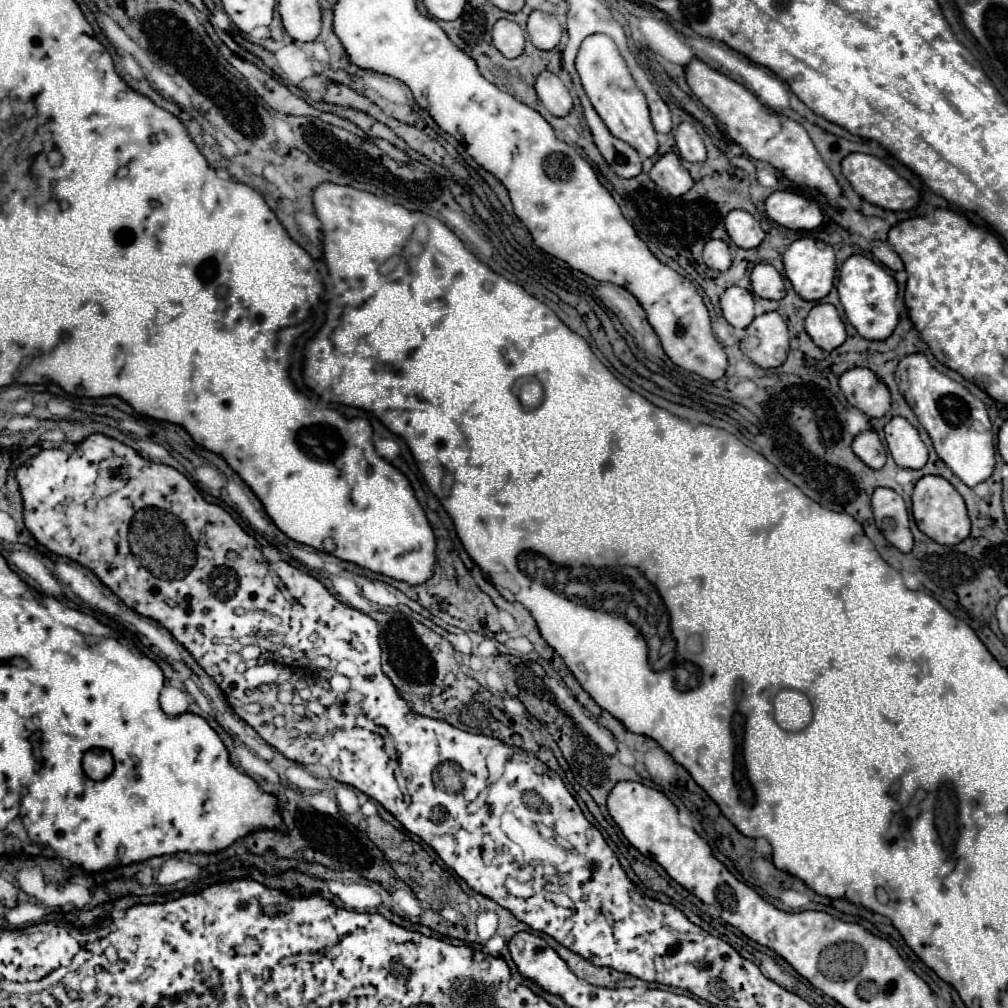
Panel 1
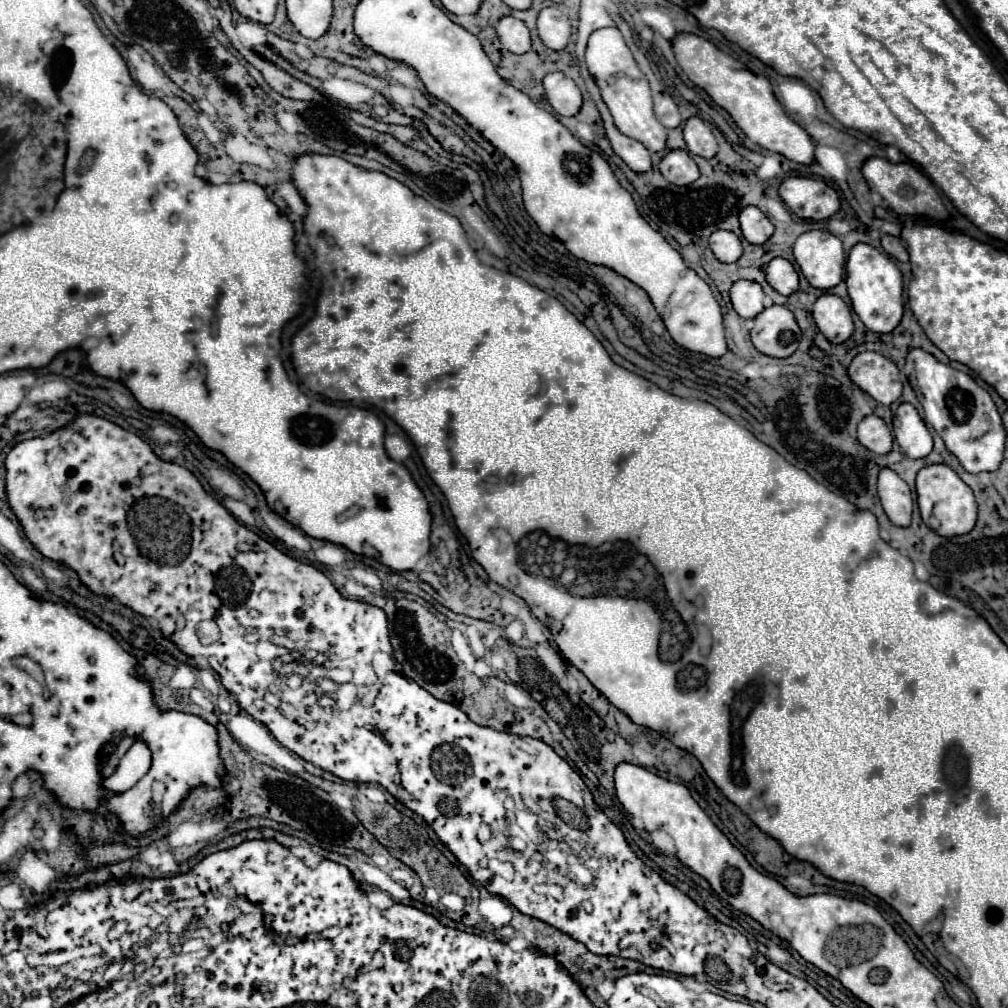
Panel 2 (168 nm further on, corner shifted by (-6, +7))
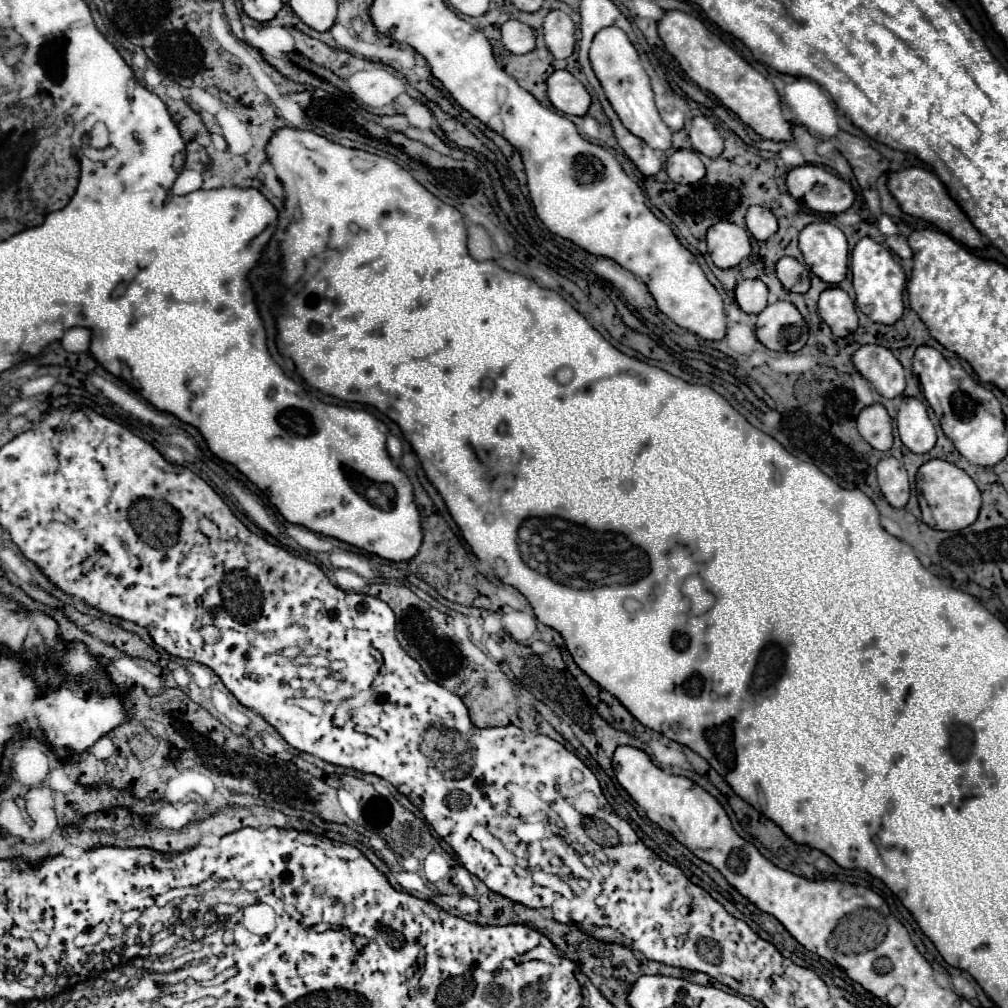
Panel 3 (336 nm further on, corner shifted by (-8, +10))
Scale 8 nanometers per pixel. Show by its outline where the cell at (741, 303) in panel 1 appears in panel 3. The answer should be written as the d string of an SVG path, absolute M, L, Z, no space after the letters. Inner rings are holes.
M743 279L735 287L735 299L745 313L761 313L767 307L767 287L761 279Z

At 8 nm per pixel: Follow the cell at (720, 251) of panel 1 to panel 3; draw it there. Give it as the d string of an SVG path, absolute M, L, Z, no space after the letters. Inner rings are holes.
M719 221L707 231L707 247L713 263L721 269L739 265L751 253L749 235L731 221Z

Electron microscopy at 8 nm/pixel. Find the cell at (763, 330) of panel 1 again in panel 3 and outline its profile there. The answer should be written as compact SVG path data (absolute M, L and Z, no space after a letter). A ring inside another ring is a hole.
M789 301L767 305L757 317L757 339L767 349L795 353L807 343L807 323Z

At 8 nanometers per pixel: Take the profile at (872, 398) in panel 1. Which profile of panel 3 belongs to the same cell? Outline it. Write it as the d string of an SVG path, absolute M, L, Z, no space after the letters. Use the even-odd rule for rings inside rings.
M863 345L853 355L855 369L887 399L905 391L905 373L893 353L879 345Z

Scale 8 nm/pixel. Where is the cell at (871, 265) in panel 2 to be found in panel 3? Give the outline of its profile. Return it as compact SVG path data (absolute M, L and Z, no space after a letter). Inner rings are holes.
M863 237L851 253L851 273L853 273L853 287L857 295L857 307L875 323L893 325L903 315L903 289L905 289L905 271L893 259L893 255L873 241L871 237Z

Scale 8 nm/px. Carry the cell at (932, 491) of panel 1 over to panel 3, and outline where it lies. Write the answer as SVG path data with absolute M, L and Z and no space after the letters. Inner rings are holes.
M931 459L923 463L917 471L917 499L923 513L923 521L939 531L959 531L969 527L981 509L981 491L977 489L975 481L943 459Z

